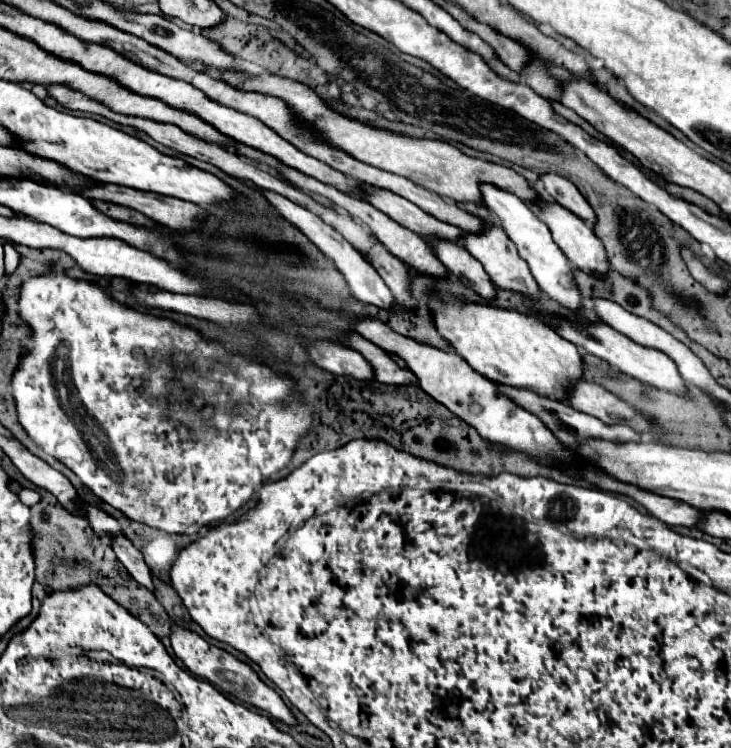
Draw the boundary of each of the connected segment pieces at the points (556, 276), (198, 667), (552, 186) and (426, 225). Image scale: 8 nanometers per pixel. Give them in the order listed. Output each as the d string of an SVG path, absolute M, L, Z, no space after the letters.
M481 183L479 189L481 189L481 197L483 197L483 203L487 205L487 209L491 209L495 215L499 215L501 227L505 229L509 239L515 243L519 257L529 263L529 269L531 269L535 281L539 283L539 289L545 291L551 299L559 301L563 307L577 313L581 307L581 299L579 299L579 291L577 291L577 285L571 275L571 265L569 265L567 257L563 255L563 251L557 247L557 243L551 239L547 225L543 221L539 221L537 215L529 209L529 205L523 203L517 195L505 191L505 189L497 189L497 185L485 185L485 183Z
M177 623L171 625L171 635L169 635L169 639L171 639L171 647L173 647L175 655L183 661L183 665L185 665L195 677L201 677L201 679L213 683L215 687L219 687L221 691L231 693L231 695L239 697L241 701L245 701L245 703L249 703L249 705L253 705L253 707L257 707L257 709L269 713L271 717L279 719L279 721L285 723L287 727L297 727L297 717L293 715L293 711L285 705L285 701L279 697L279 693L277 693L273 687L269 687L267 683L261 681L261 677L255 673L255 669L253 669L249 663L237 659L235 655L227 653L227 651L221 649L221 647L215 647L215 645L207 643L207 641L205 641L203 637L199 637L195 631L191 631L191 629L187 629L187 627L181 627L181 625L177 625Z
M545 173L545 175L541 175L541 183L543 183L545 193L553 201L567 207L569 211L573 211L577 217L581 217L587 223L591 223L595 219L593 209L589 207L585 197L579 193L579 189L571 181L567 181L565 177L555 175L555 173Z
M369 185L369 189L373 189L373 197L369 197L369 201L379 211L387 213L393 221L401 223L409 231L413 231L413 233L417 233L425 239L427 237L443 237L443 239L449 239L449 241L459 241L461 229L457 229L449 223L437 221L435 217L421 211L417 205L409 203L403 197L397 197L395 193L389 193L387 189L377 189L375 185Z

